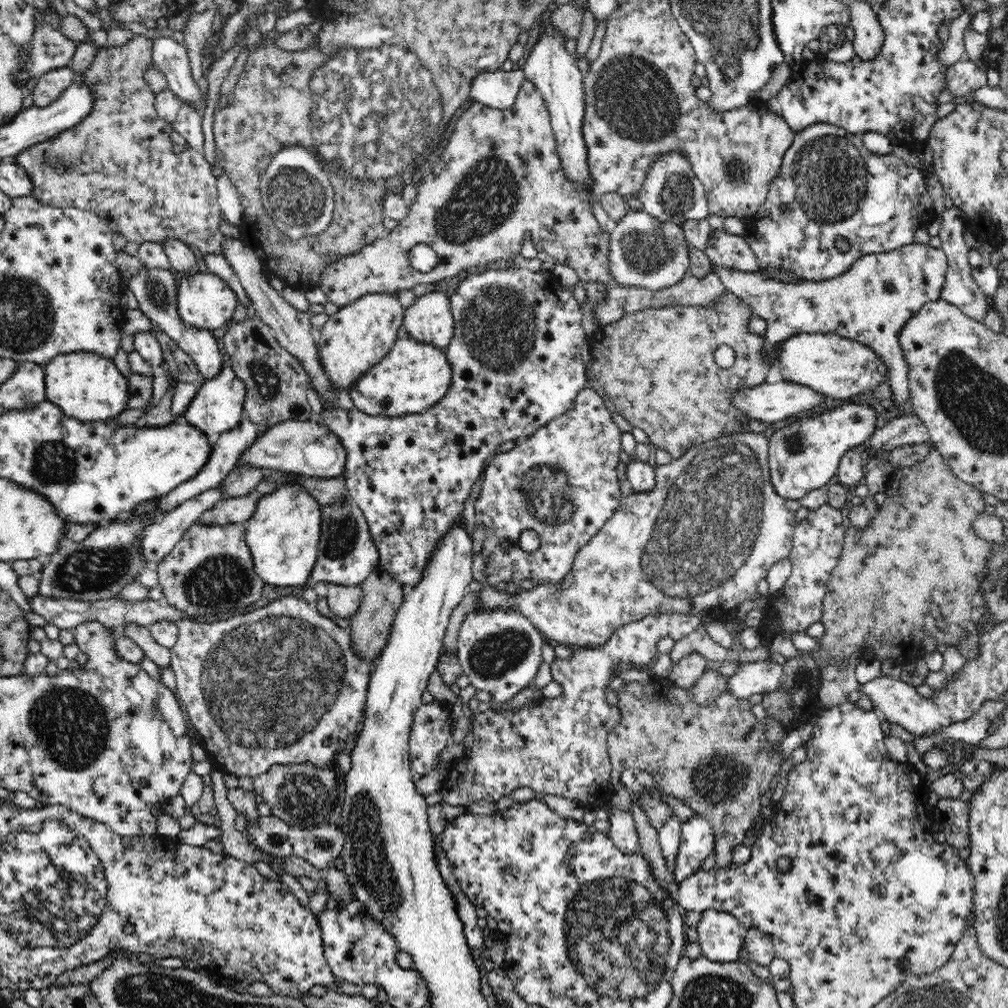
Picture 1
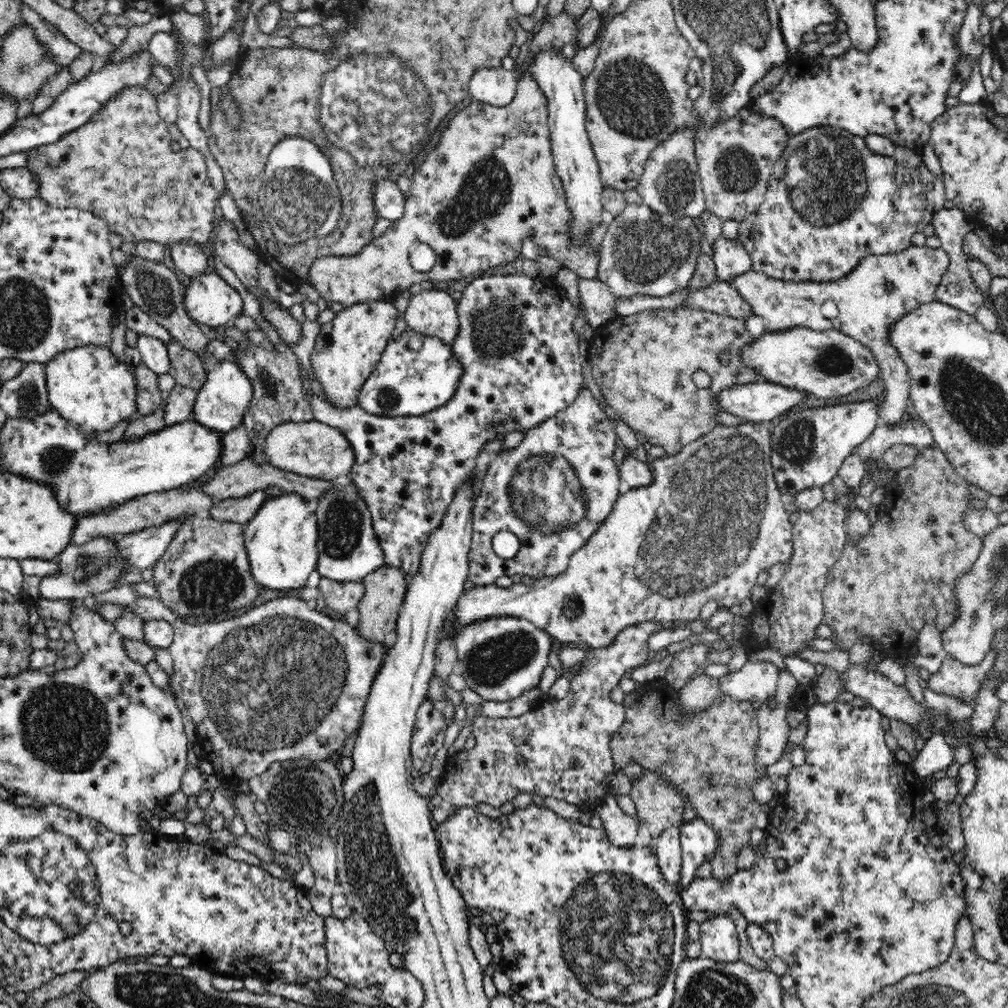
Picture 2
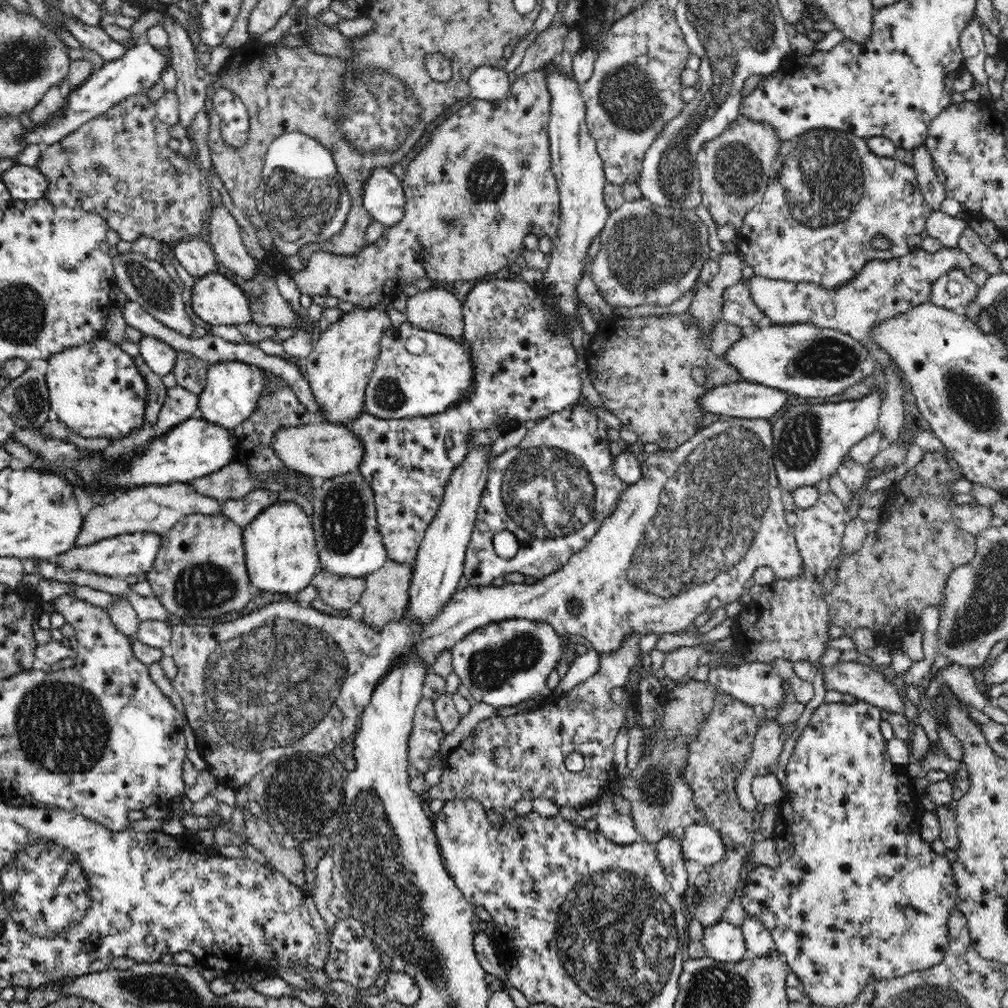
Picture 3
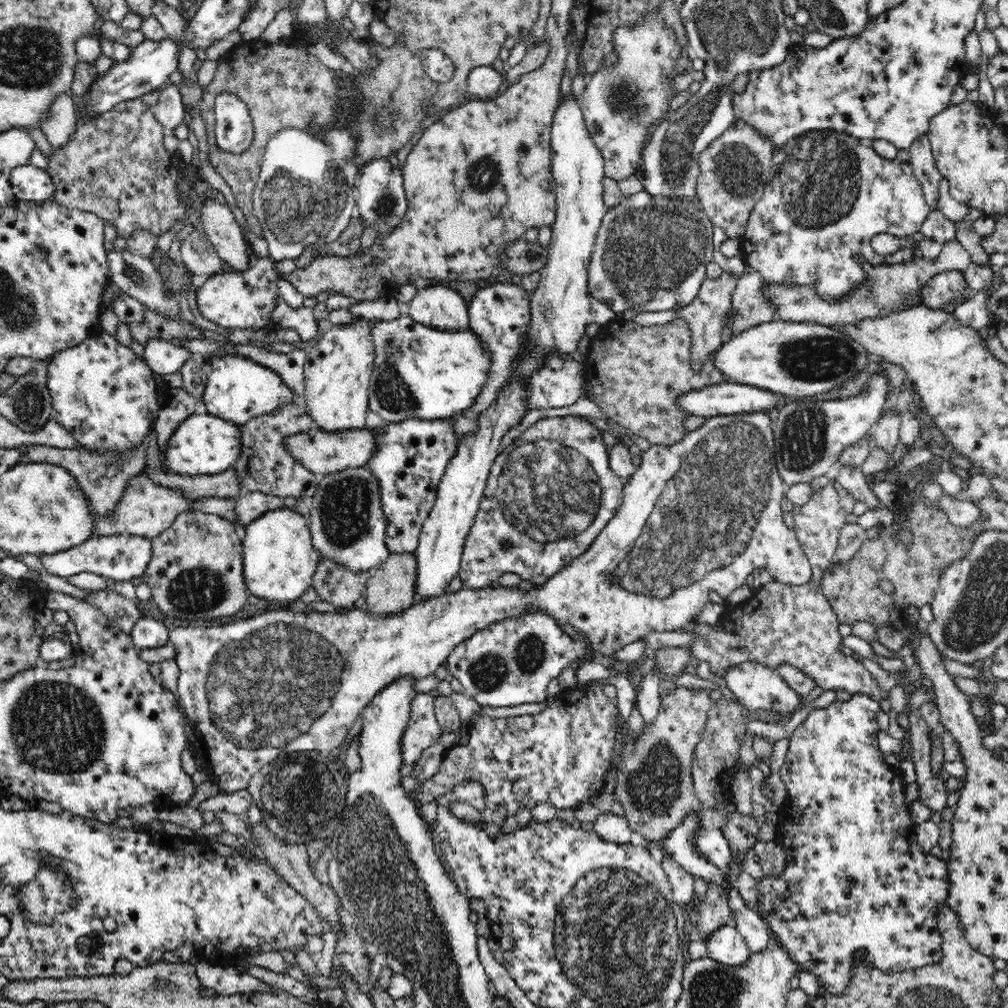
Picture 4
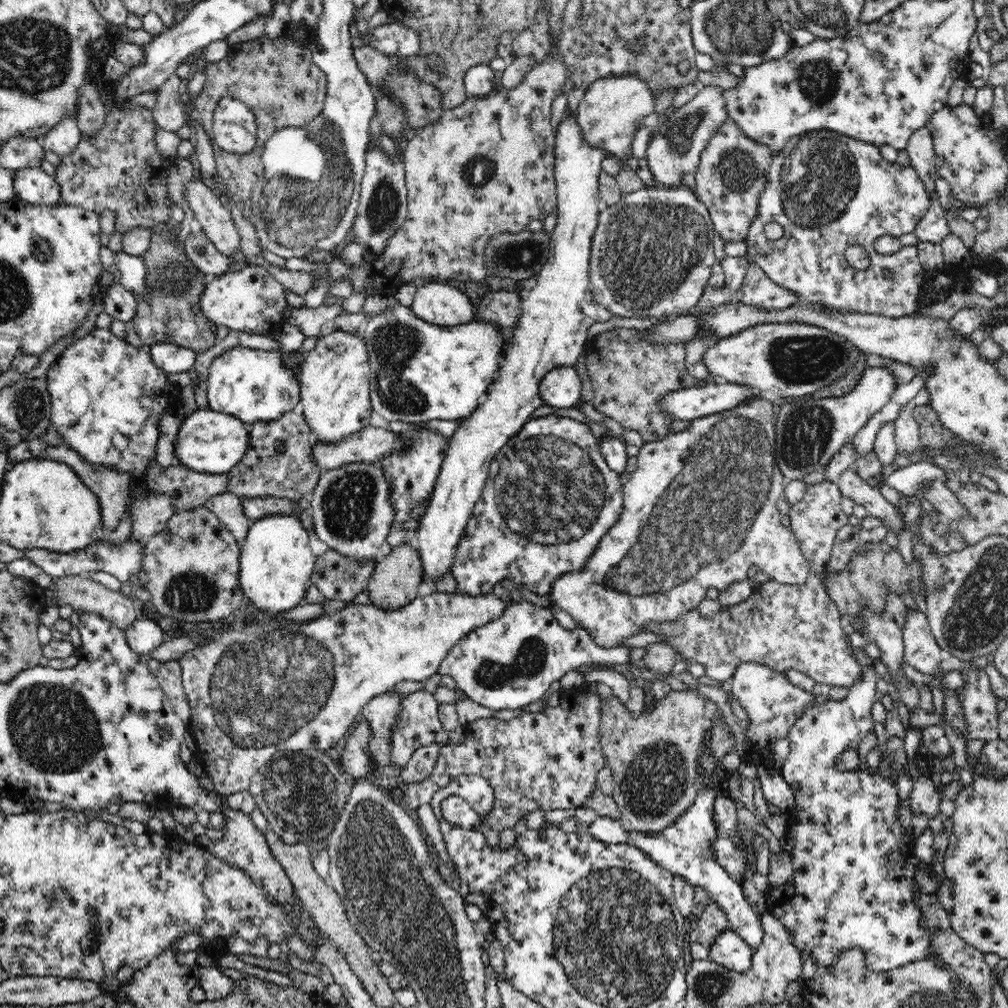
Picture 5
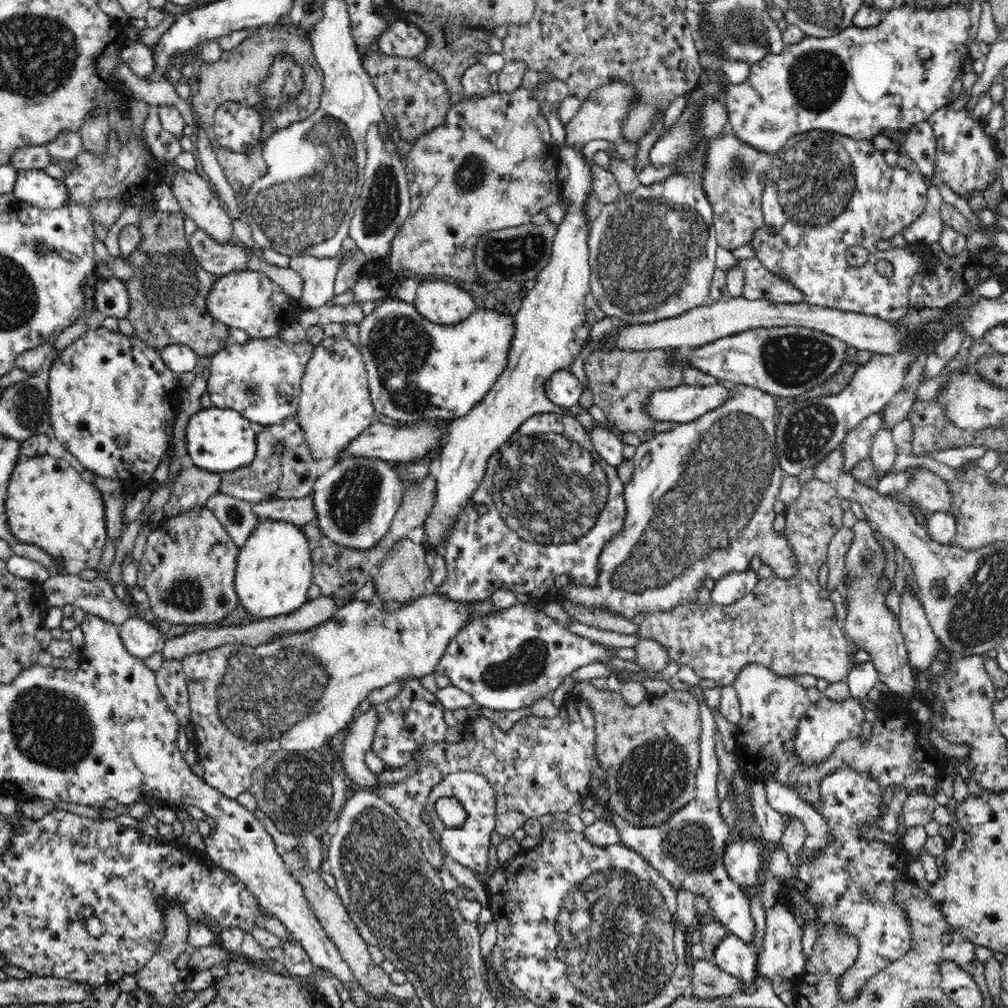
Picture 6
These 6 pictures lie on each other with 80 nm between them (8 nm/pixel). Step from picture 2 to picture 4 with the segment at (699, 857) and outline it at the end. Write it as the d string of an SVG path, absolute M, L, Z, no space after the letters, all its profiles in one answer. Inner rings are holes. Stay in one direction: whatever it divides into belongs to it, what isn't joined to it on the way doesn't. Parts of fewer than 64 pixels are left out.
M707 828L706 832L700 836L697 846L710 862L724 872L734 864L730 841L726 836L722 836L718 828Z

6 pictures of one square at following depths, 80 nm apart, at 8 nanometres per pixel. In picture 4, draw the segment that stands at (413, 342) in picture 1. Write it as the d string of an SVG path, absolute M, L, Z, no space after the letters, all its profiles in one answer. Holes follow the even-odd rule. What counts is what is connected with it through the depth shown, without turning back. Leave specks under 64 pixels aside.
M404 309L400 317L392 322L384 322L376 320L369 328L369 336L372 338L373 342L373 372L371 377L371 387L369 393L369 408L372 412L380 414L384 420L389 423L399 423L400 421L406 421L411 418L417 418L417 420L422 421L434 421L434 420L444 420L454 418L454 416L461 414L459 412L464 412L470 409L472 405L475 404L475 400L478 398L480 392L482 392L484 386L487 385L488 377L491 374L491 355L488 353L488 349L482 345L482 339L480 335L470 329L460 331L444 331L439 328L427 326L424 323L416 322L412 319L412 316L408 314ZM412 342L418 342L420 349L413 350L410 347Z

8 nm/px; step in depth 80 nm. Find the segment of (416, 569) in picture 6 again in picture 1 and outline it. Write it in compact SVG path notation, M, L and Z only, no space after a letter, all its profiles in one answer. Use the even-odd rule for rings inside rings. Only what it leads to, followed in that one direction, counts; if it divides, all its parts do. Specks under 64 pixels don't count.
M378 568L361 582L360 587L363 599L356 614L349 621L351 642L354 642L354 649L359 651L359 654L375 662L381 655L381 650L387 645L393 620L403 603L406 590L399 585L399 582L395 581L391 571L379 570Z

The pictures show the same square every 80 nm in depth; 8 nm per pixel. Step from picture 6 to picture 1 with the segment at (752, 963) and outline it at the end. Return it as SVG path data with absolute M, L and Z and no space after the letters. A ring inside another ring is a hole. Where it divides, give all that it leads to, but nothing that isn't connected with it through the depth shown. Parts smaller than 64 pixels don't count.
M705 910L697 924L702 956L714 962L740 960L743 926L732 914Z

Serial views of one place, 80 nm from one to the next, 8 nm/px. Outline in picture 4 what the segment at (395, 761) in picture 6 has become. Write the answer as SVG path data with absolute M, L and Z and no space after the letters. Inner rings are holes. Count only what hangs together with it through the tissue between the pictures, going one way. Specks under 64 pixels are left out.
M420 695L410 706L408 727L402 736L401 758L404 764L414 765L430 746L443 736L442 728L436 719L429 695Z

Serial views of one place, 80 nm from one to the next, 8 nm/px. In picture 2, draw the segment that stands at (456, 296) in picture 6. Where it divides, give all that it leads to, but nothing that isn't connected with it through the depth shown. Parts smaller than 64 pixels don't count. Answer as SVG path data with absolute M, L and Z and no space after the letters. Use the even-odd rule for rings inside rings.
M444 286L410 295L405 312L407 326L417 335L435 335L444 343L451 343L459 333L458 306Z

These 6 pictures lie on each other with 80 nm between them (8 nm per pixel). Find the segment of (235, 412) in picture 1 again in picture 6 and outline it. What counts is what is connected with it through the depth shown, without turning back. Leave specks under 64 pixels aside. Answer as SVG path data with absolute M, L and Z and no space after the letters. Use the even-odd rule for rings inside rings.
M278 336L265 339L252 338L245 344L230 341L227 347L223 347L210 359L206 392L214 407L239 411L250 422L258 422L261 425L280 424L286 417L294 417L297 414L305 366L314 352L315 345L310 344L307 339L294 344L284 343Z

